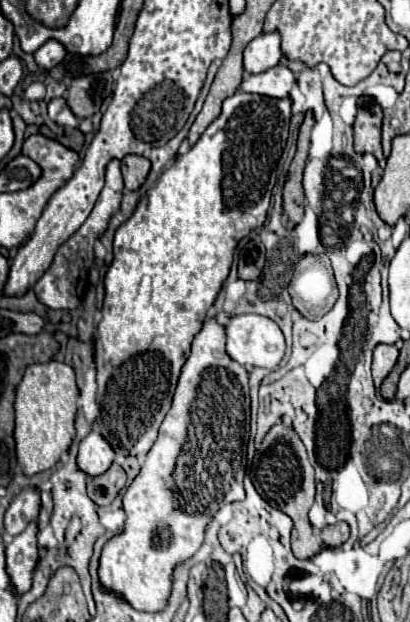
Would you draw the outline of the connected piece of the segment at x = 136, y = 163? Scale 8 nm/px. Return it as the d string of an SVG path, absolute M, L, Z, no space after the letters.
M125 155L121 159L121 171L123 171L123 181L125 181L125 189L135 191L143 185L145 177L149 175L151 163L149 159L141 157L141 155Z

